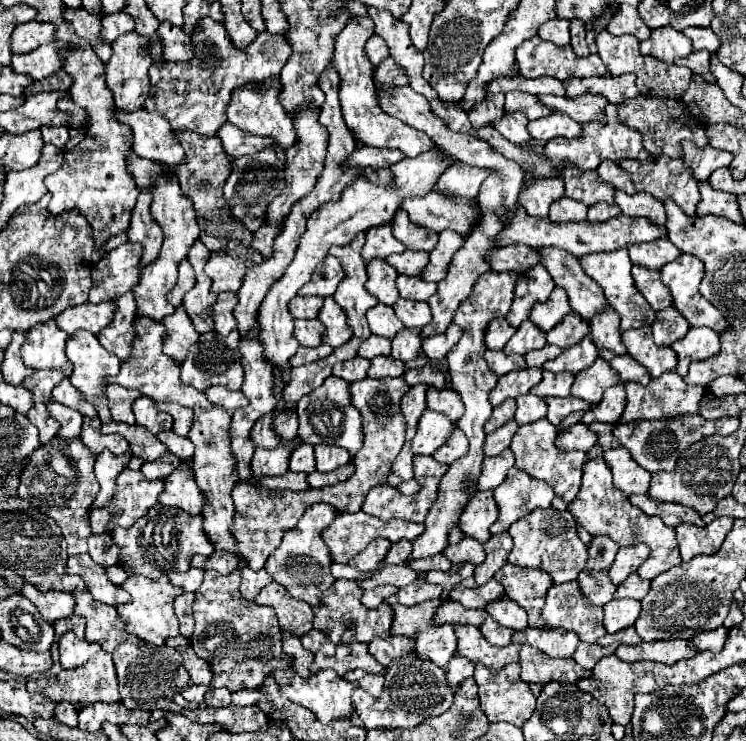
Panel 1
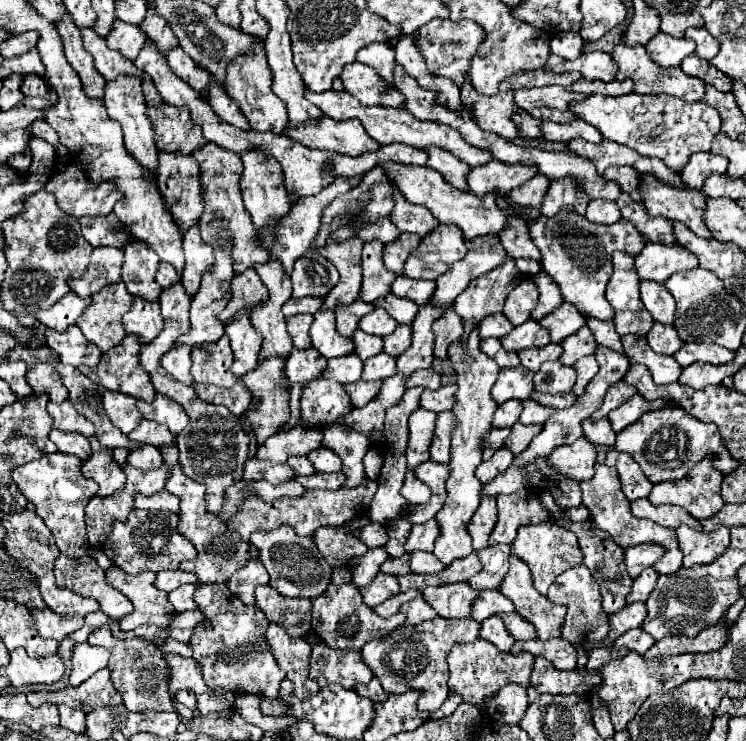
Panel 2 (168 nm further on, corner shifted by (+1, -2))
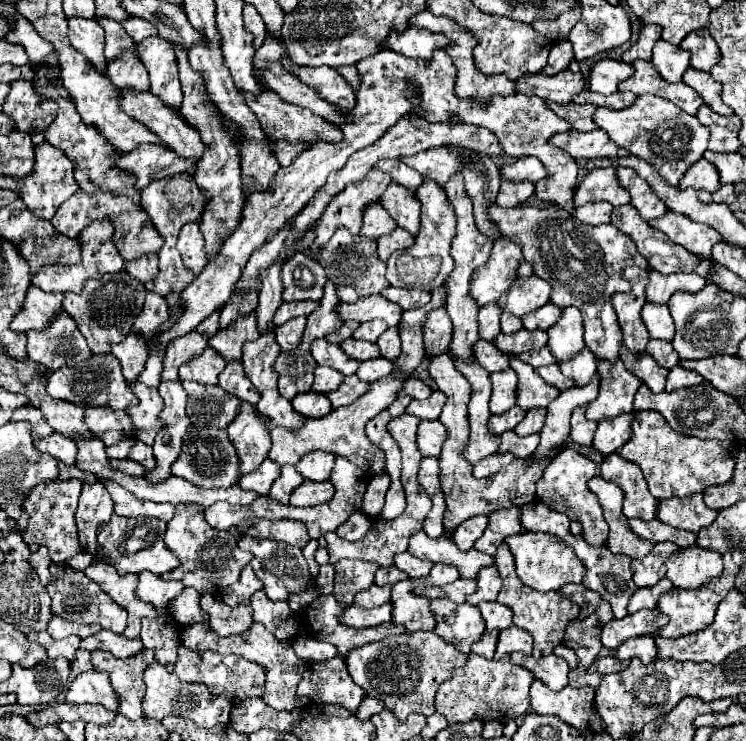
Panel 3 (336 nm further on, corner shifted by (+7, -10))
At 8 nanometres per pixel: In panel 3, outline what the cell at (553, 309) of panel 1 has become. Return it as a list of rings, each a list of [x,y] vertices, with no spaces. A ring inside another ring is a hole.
[[[537,275],[519,277],[515,279],[513,287],[505,295],[501,295],[499,307],[517,317],[523,317],[549,303],[549,293],[551,293],[549,283],[537,279]]]

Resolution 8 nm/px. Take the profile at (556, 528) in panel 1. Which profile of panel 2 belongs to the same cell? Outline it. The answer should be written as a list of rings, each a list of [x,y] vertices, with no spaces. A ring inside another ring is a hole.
[[[539,523],[539,525],[527,525],[527,527],[519,527],[515,541],[511,543],[511,553],[517,555],[519,559],[523,559],[533,575],[533,585],[539,593],[547,593],[549,585],[569,567],[575,567],[579,563],[583,563],[583,553],[577,545],[577,537],[575,533],[557,527],[555,523]]]

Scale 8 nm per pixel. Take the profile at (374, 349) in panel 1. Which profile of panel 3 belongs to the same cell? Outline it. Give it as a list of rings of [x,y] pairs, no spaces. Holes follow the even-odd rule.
[[[345,339],[341,343],[341,349],[353,357],[355,361],[367,361],[367,359],[375,359],[379,357],[379,347],[375,343],[369,343],[369,341],[357,341],[357,339]]]

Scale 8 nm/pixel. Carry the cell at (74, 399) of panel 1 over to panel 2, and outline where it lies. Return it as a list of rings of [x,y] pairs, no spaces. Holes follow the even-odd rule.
[[[65,401],[61,405],[47,403],[47,411],[53,417],[53,429],[79,433],[79,435],[85,435],[87,439],[93,437],[93,423],[83,419],[83,415],[79,415],[69,401]]]

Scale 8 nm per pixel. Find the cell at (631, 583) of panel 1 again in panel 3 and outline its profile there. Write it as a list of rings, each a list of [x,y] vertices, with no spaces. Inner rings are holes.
[[[659,579],[655,585],[651,587],[643,587],[643,589],[637,589],[629,601],[629,607],[627,611],[629,613],[635,613],[639,609],[655,609],[657,605],[657,599],[661,593],[669,591],[673,587],[673,583],[669,583],[669,579]]]

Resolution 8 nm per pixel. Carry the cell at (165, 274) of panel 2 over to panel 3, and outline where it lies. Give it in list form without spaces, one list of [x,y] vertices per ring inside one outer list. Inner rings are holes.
[[[145,255],[145,259],[137,259],[137,261],[125,261],[125,271],[139,279],[141,283],[149,285],[155,281],[159,269],[157,269],[157,255]]]

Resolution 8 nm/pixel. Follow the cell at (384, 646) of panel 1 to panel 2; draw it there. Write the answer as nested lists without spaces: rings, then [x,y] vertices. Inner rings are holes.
[[[435,617],[431,621],[423,621],[415,627],[409,627],[409,625],[403,625],[403,627],[397,627],[395,631],[391,631],[389,635],[385,637],[379,637],[379,639],[373,639],[369,641],[363,649],[361,649],[361,659],[363,663],[367,663],[367,667],[373,671],[373,675],[381,681],[381,687],[387,691],[387,693],[405,693],[405,691],[419,691],[419,699],[417,699],[417,709],[419,711],[435,711],[443,705],[443,701],[447,699],[449,695],[449,689],[447,689],[447,655],[451,651],[453,645],[457,643],[471,643],[479,637],[479,623],[475,619],[443,619],[443,617]]]

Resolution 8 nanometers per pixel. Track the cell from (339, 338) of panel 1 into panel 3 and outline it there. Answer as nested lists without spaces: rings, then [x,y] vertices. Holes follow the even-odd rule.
[[[315,339],[311,343],[311,355],[317,361],[317,365],[327,365],[327,367],[335,367],[337,371],[341,371],[343,375],[353,375],[359,367],[359,363],[351,357],[347,357],[339,345],[329,343],[325,339]]]

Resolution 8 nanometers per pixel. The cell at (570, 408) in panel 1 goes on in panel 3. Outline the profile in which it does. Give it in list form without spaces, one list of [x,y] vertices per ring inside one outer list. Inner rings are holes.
[[[511,355],[511,369],[517,373],[519,377],[519,393],[517,393],[517,405],[523,411],[529,409],[545,409],[553,399],[557,399],[557,395],[561,391],[557,391],[557,387],[549,387],[537,373],[533,367],[529,367],[527,363],[515,359]]]

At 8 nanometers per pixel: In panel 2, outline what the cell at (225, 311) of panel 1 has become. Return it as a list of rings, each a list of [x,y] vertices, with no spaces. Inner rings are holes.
[[[231,241],[227,246],[215,248],[215,267],[211,267],[211,271],[203,277],[199,291],[195,293],[195,301],[191,303],[191,329],[187,333],[183,333],[183,337],[179,337],[175,341],[175,345],[205,345],[205,343],[215,343],[224,335],[224,325],[219,323],[217,315],[225,309],[227,305],[227,283],[231,281],[231,277],[235,275],[233,271],[233,261],[231,258]]]

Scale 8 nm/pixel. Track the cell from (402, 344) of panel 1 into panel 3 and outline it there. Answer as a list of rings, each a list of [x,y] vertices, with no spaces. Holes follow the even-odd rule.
[[[389,327],[381,339],[377,339],[377,345],[381,349],[381,355],[389,361],[397,361],[401,355],[401,341],[397,335],[397,327]]]

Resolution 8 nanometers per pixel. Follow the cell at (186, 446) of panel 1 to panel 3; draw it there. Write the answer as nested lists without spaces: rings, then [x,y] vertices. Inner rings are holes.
[[[181,503],[175,507],[175,517],[169,521],[163,539],[169,545],[169,549],[179,555],[179,561],[181,561],[181,567],[163,575],[163,579],[183,581],[185,585],[195,587],[201,595],[209,593],[213,597],[219,597],[227,585],[231,585],[239,579],[241,569],[253,557],[247,551],[239,549],[237,535],[209,527],[209,523],[205,521],[203,509],[197,503],[187,503],[187,505]]]

